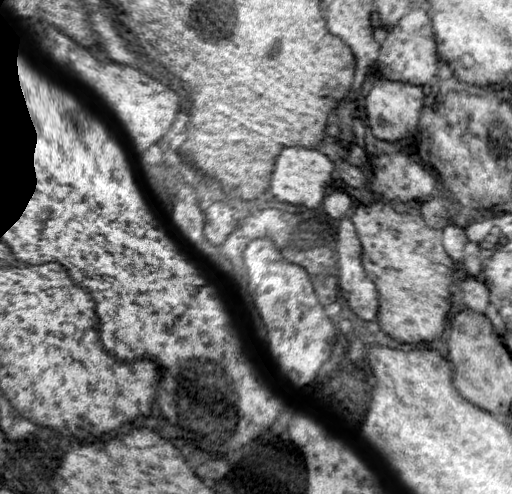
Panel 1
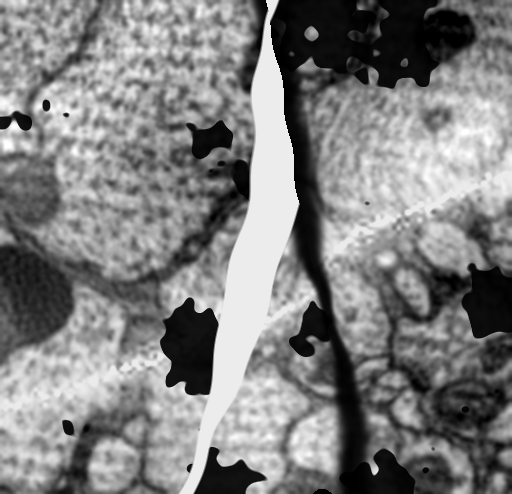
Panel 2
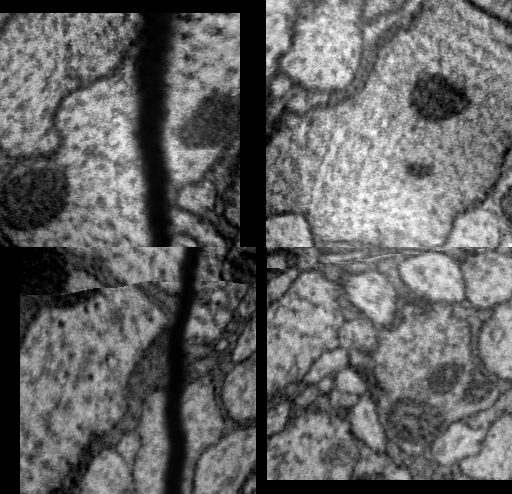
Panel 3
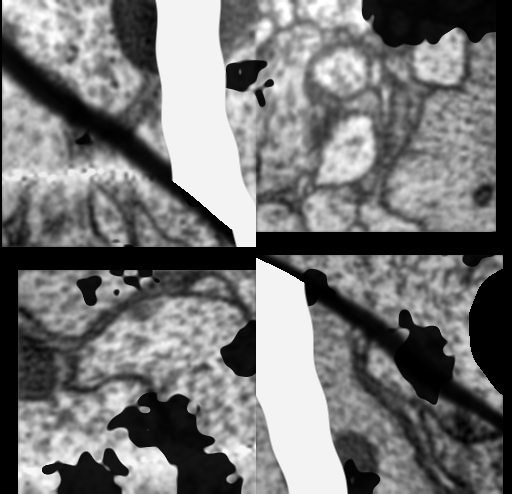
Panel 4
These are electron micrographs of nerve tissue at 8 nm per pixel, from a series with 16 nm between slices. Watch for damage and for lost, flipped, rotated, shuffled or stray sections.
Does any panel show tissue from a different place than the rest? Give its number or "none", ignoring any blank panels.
none

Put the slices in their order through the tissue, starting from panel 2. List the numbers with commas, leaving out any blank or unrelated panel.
2, 4, 3, 1

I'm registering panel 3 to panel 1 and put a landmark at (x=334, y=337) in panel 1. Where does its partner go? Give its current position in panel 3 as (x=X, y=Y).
(x=210, y=342)

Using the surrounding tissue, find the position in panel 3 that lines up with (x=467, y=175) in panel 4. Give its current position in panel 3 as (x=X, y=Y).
(x=397, y=190)

